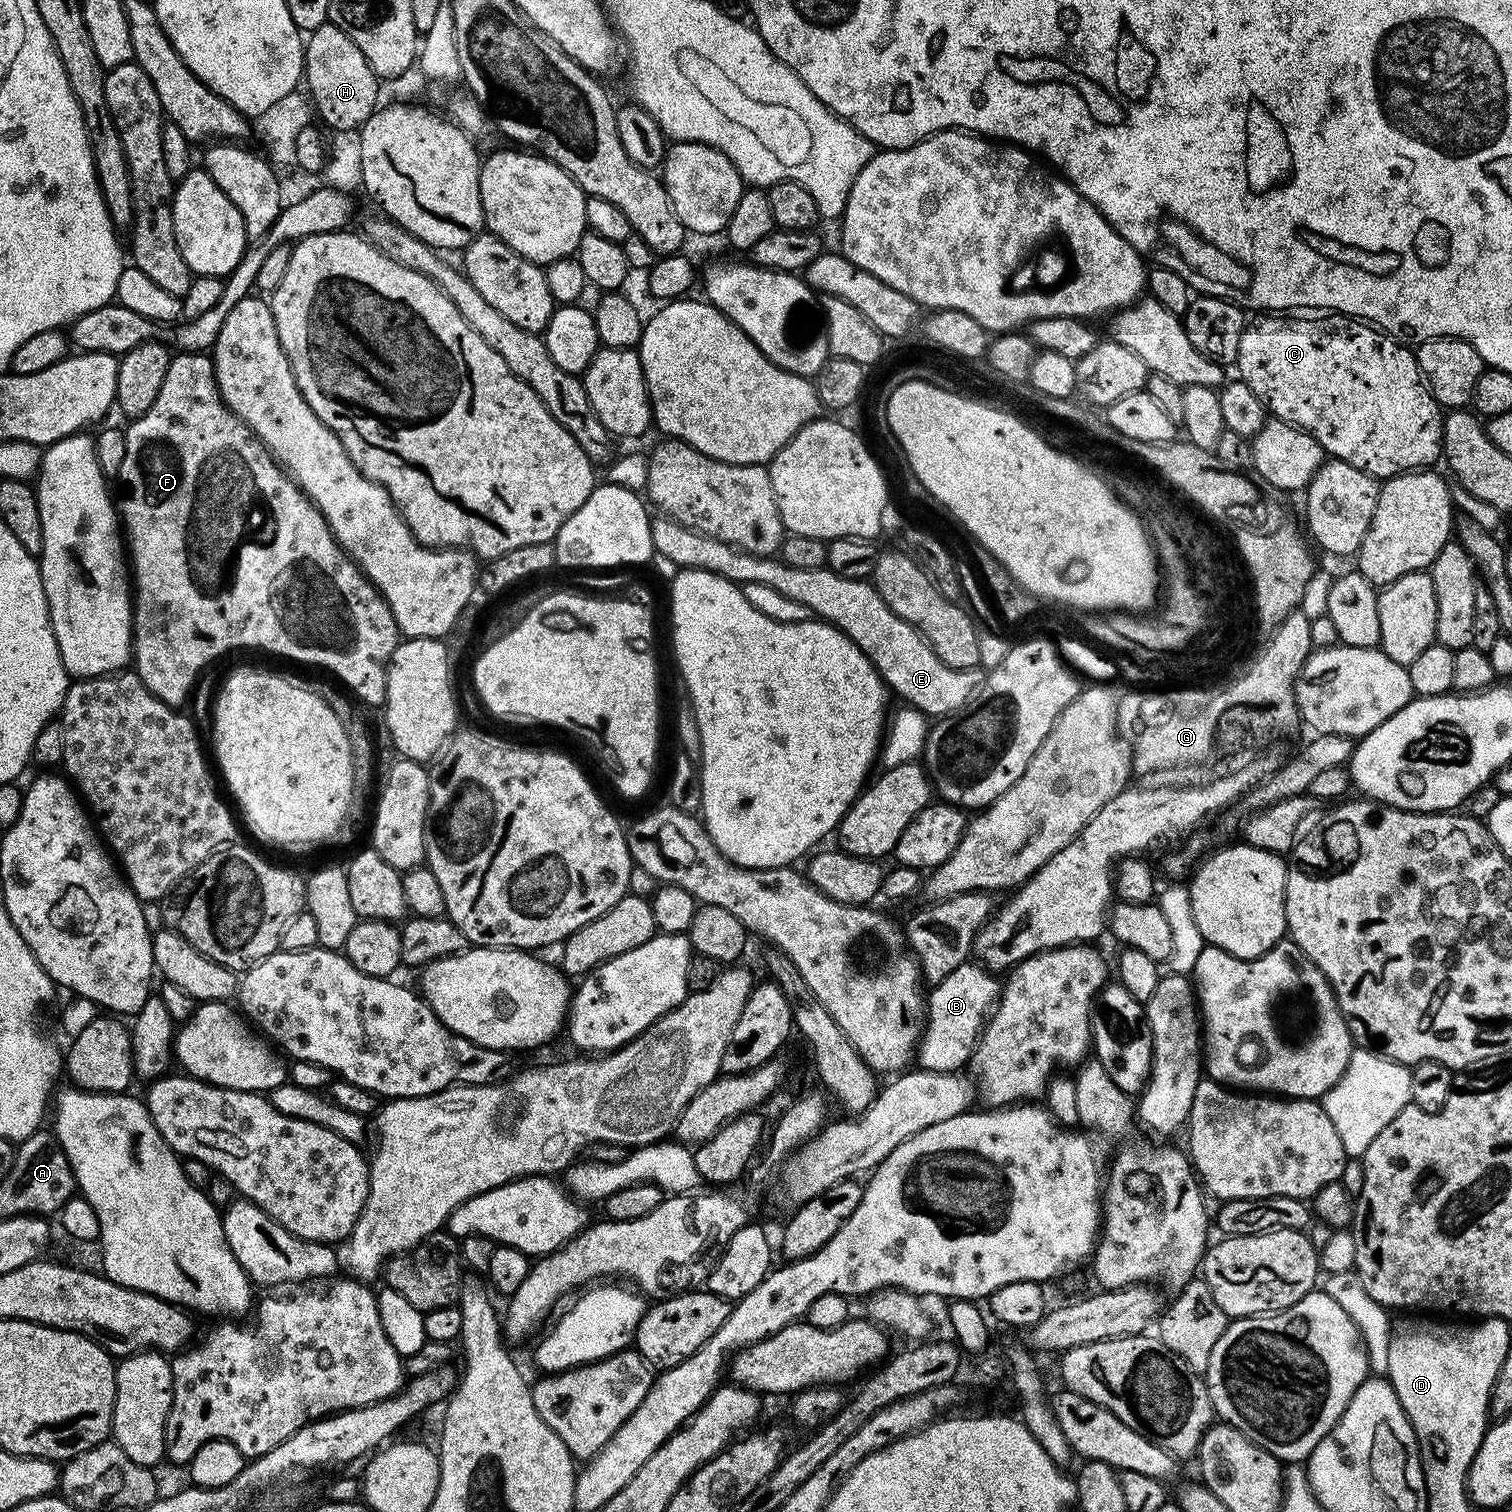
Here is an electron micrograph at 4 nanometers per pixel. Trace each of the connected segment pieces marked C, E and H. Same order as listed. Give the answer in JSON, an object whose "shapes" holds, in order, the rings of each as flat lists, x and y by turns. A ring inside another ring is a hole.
{"shapes":[[[1264,314,1261,320,1256,320,1245,327,1242,334,1242,342,1238,342,1238,354,1236,355,1235,367,1240,367,1239,379,1254,390,1256,397,1264,403,1265,409,1275,419,1284,420,1287,424,1295,424,1296,427,1309,432,1317,442,1324,447,1329,457,1350,462,1358,470,1375,476,1377,481,1383,482,1389,476,1401,476,1403,472,1415,472,1428,470,1433,467,1435,460,1439,461,1442,456,1444,442,1444,421,1442,409,1432,393,1429,392,1424,377,1420,375,1420,367,1416,365,1416,354,1411,347,1405,346,1399,339,1393,338,1387,332,1376,326,1365,326,1361,321,1339,314,1316,314,1313,320,1295,320,1292,314]],[[656,518,651,521,653,546,657,557,664,556,660,558,669,564,675,564,677,569,697,568,698,570,706,570,710,574,718,574,722,578,731,580,733,584,741,586,760,584,763,588,769,588,778,594,782,594,782,598,786,598,789,604,793,606,801,604,802,607,809,608,812,611,809,613,813,617,841,628,860,647,862,654,866,654,866,658,870,658,870,662,876,668,877,674,883,678,885,685,895,695,897,692,904,699,905,705,915,708,917,712,924,713,925,717,948,716,950,713,963,708,964,703,984,683,986,672,983,667,951,668,946,666,946,662,942,662,942,658,938,658,938,654,934,654,934,650,920,635,920,631,914,626,910,626,910,622,898,618,898,614,894,614,894,610,890,610,890,606,886,606,886,602,878,594,875,583,868,580,842,578,827,566,814,569,796,569,794,566,784,563,780,558,755,556,749,552,741,552,739,548,726,543,725,540,719,540,713,536,701,536,700,533,685,528,676,520,671,518,660,519,664,520]],[[325,22,307,37,304,80,311,92,309,95,317,115,319,112,333,131,359,129,380,102,380,78,374,75,353,39,331,22]]]}

